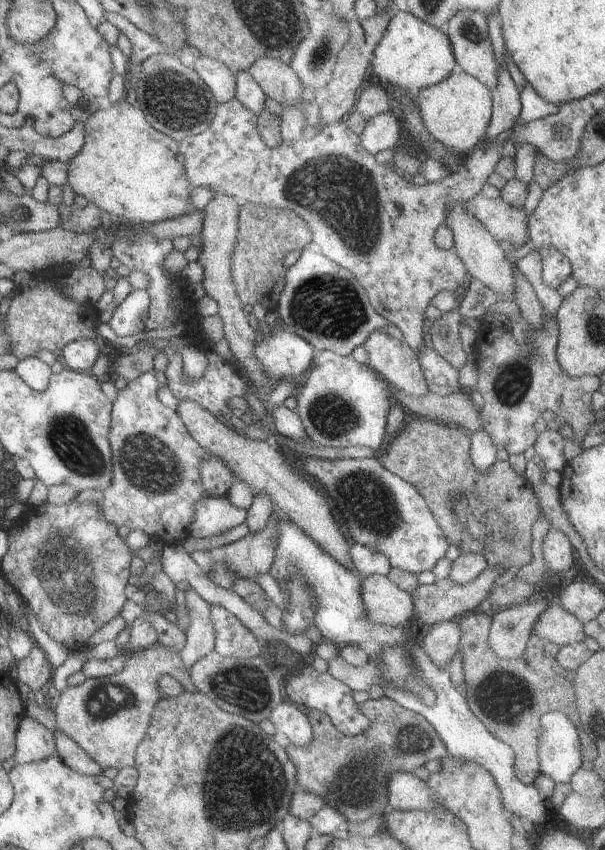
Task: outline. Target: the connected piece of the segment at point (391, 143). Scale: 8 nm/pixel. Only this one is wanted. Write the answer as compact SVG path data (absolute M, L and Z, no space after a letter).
M392 111L382 112L368 120L361 139L362 147L376 155L389 149L398 149L403 139L404 129L402 120Z

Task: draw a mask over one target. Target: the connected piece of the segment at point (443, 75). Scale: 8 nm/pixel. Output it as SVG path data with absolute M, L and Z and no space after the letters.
M406 11L392 17L383 38L374 50L371 71L374 81L385 87L397 87L406 92L435 86L448 79L456 62L448 35Z

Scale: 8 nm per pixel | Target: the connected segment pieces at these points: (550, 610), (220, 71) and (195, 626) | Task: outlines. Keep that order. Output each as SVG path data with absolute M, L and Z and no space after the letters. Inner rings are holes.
M551 605L540 615L533 626L533 634L544 642L554 642L563 647L584 641L583 624L560 605Z
M184 51L176 52L176 56L196 70L202 81L208 86L218 104L228 103L237 94L235 74L224 64L210 57L189 57Z
M187 584L185 587L180 585L180 603L190 616L190 626L185 633L185 646L179 653L184 666L189 670L200 658L215 651L214 626L210 618L210 604Z

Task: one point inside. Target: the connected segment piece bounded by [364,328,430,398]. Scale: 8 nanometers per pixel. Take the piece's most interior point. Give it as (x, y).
(395, 361)

